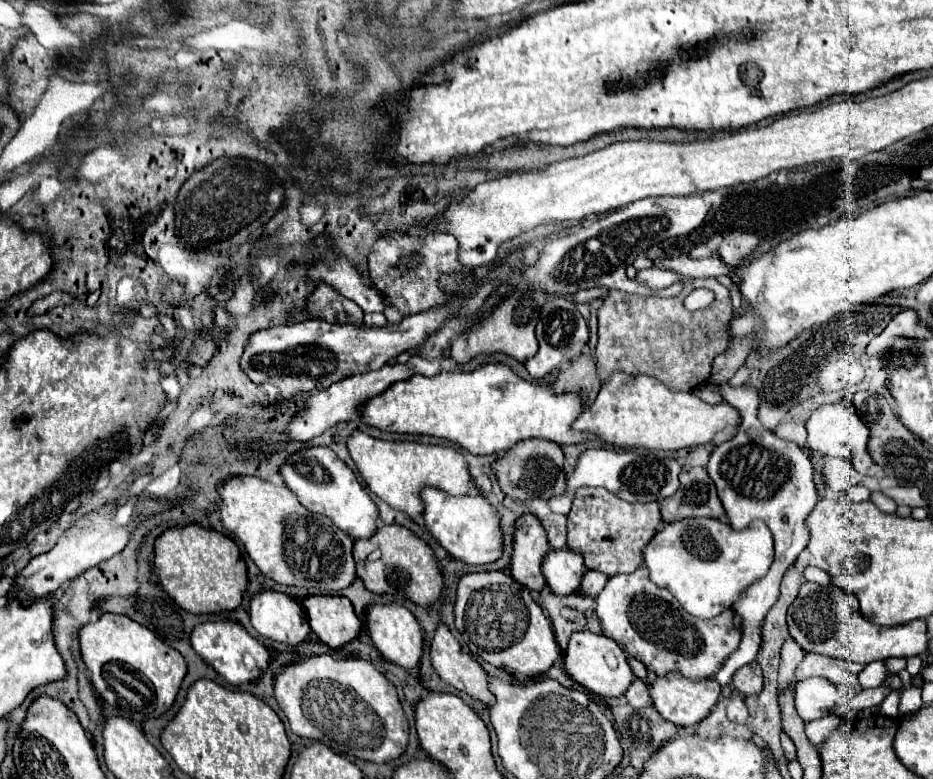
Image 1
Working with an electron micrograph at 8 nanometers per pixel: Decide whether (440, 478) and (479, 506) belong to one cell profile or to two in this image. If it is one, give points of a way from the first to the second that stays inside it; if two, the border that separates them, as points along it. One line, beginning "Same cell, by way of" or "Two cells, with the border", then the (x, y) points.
Two cells, with the border (423, 514), (425, 504), (421, 493), (424, 488), (437, 488), (452, 496), (465, 496), (473, 491)

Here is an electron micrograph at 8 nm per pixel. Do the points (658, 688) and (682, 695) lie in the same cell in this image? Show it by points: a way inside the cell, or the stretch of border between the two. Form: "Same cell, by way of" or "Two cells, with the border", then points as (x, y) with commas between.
Same cell, by way of (670, 690)

